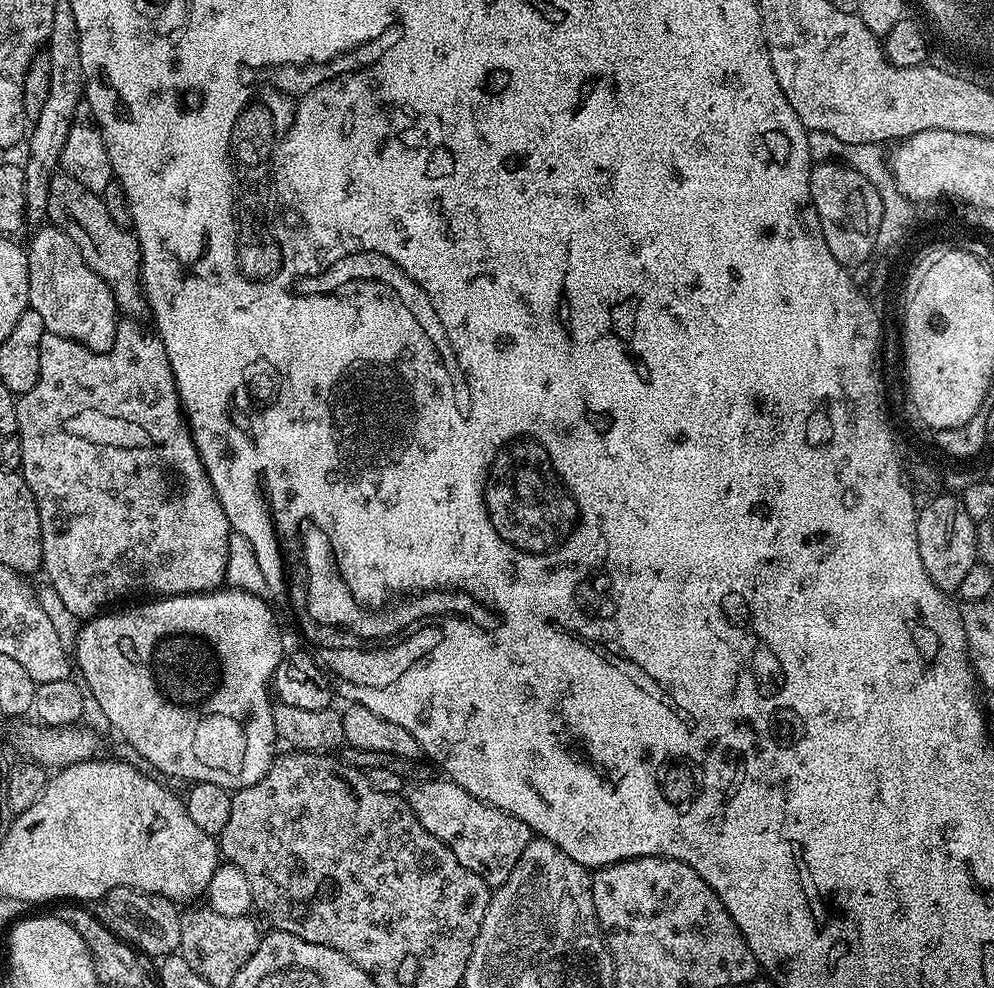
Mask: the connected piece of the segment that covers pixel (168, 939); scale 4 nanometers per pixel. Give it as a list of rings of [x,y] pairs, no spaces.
[[[111,888],[102,897],[103,904],[104,925],[145,957],[163,958],[173,955],[179,949],[181,909],[173,901],[149,892],[140,892],[137,888]]]

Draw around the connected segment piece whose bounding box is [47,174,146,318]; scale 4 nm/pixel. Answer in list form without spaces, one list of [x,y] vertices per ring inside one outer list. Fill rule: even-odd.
[[[57,174],[50,182],[47,219],[51,227],[62,230],[74,241],[74,246],[82,250],[86,266],[90,266],[90,270],[94,270],[94,274],[98,274],[98,278],[110,286],[117,309],[132,318],[143,317],[146,301],[140,283],[140,244],[128,228],[118,226],[114,218],[110,218],[103,195],[86,190],[86,186],[74,178]]]

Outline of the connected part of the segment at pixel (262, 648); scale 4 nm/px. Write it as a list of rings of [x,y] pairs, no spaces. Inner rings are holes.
[[[225,587],[223,590],[214,592],[195,592],[193,596],[152,598],[144,602],[148,604],[140,604],[137,608],[124,608],[121,612],[108,610],[103,614],[85,619],[79,625],[74,649],[74,664],[78,672],[84,675],[85,681],[83,680],[83,683],[90,693],[91,699],[96,700],[98,706],[102,706],[102,714],[106,714],[108,719],[108,728],[112,730],[117,728],[121,738],[146,763],[153,764],[161,772],[161,774],[159,773],[161,777],[177,776],[180,780],[188,780],[187,782],[198,784],[214,782],[214,786],[239,790],[258,782],[266,774],[266,770],[270,770],[274,753],[277,751],[275,748],[278,748],[274,718],[272,717],[274,704],[270,699],[270,685],[278,662],[281,656],[285,655],[286,648],[280,645],[280,628],[276,625],[275,614],[255,612],[255,600],[258,600],[257,593],[241,592],[238,588]],[[204,648],[210,655],[216,656],[216,665],[212,668],[213,674],[216,675],[216,685],[213,686],[212,693],[204,692]]]

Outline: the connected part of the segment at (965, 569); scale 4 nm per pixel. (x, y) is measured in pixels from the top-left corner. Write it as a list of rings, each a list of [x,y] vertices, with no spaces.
[[[959,495],[934,496],[928,504],[919,509],[916,518],[918,530],[918,554],[922,558],[922,566],[926,566],[926,574],[930,574],[930,582],[949,594],[959,593],[962,578],[970,574],[970,570],[978,563],[976,551],[977,521],[966,514],[966,506]]]

